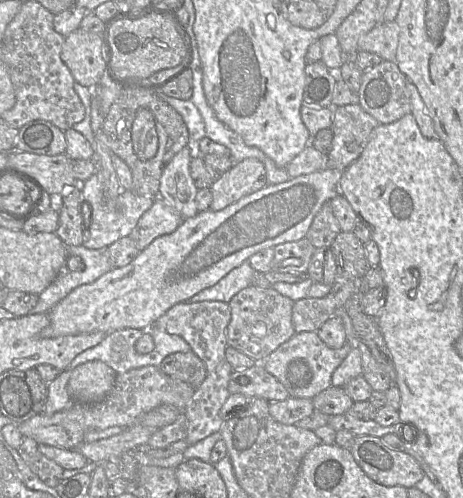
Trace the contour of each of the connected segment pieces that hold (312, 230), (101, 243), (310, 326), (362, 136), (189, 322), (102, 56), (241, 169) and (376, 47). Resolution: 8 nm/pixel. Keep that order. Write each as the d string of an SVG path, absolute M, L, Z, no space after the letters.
M325 202L313 218L306 238L315 248L329 248L341 232L329 202Z
M97 171L81 184L83 201L90 207L91 221L89 227L89 238L82 245L89 249L103 250L116 240L129 236L136 226L139 218L152 206L154 199L141 196L131 190L122 189L115 201L106 201L103 197L101 183Z
M335 276L331 291L322 298L307 297L294 301L292 321L296 333L318 331L347 300L360 291L360 281L351 281Z
M359 103L333 108L333 140L327 155L327 168L344 171L354 163L378 125L379 122Z
M181 302L172 306L154 323L158 329L182 337L206 365L206 378L201 386L195 390L191 400L184 409L184 414L188 421L188 431L185 438L188 446L219 432L224 423L220 416L220 410L230 395L228 383L233 371L225 356L225 350L228 346L226 329L230 319L231 310L226 302Z
M78 28L65 37L61 59L76 82L93 89L108 80L107 52L100 34Z
M247 158L234 163L227 172L216 177L211 185L210 209L220 211L266 185L266 171L261 161Z
M395 20L378 23L358 40L358 50L379 55L383 60L395 62L399 43L399 26Z

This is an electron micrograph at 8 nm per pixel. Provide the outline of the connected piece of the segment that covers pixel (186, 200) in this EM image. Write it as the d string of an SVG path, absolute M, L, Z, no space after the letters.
M194 144L181 149L165 166L160 178L159 197L168 202L183 219L197 213L197 187L190 175L189 164L194 156Z

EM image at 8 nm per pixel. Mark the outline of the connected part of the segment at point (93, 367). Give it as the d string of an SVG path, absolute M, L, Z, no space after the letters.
M90 361L71 371L68 393L75 402L93 404L112 390L117 373L102 361Z

